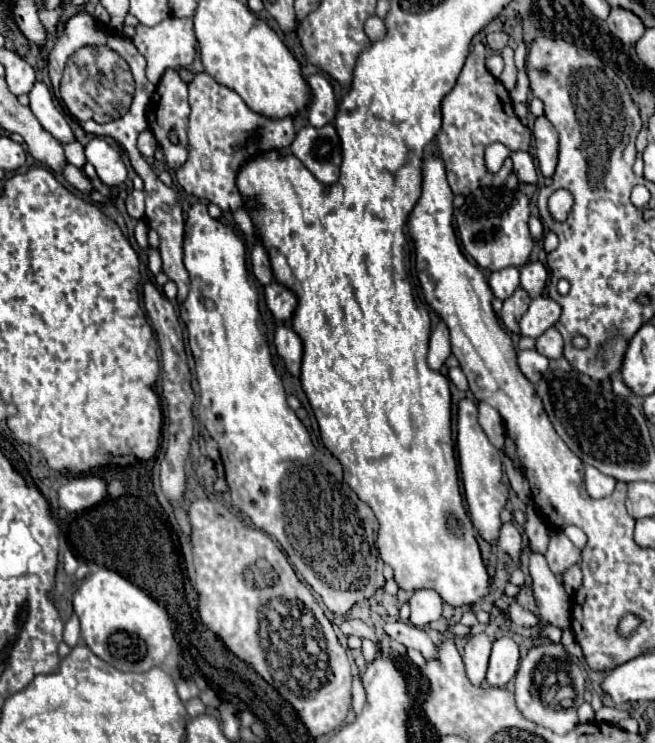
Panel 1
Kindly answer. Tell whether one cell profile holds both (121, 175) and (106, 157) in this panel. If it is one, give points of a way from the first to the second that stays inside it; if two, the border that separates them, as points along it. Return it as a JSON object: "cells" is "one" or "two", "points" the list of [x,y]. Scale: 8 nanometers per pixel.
{"cells":"one","points":[[113,167]]}

